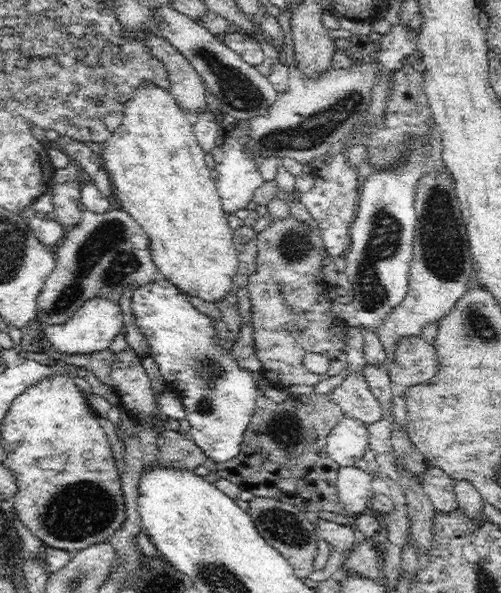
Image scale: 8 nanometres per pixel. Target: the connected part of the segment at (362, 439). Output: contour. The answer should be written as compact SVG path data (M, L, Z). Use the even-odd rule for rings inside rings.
M343 415L327 435L326 450L329 457L340 466L354 466L370 445L366 426L361 421Z

